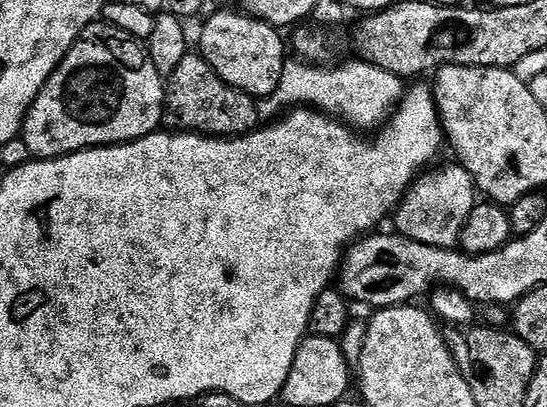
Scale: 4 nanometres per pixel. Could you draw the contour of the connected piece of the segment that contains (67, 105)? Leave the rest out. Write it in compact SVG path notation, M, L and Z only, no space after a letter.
M95 21L82 30L64 61L60 61L44 89L40 89L22 122L20 137L35 160L60 159L63 155L74 155L92 147L134 143L145 135L155 134L163 126L165 106L164 76L156 73L156 65L152 65L143 44L120 29Z

